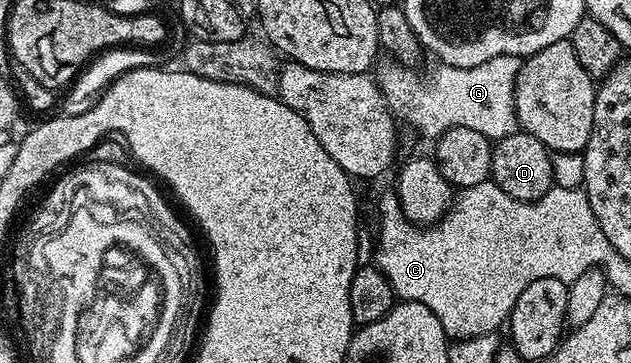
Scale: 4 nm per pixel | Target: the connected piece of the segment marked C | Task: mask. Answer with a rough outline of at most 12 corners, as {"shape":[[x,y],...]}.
{"shape":[[580,187],[462,189],[426,226],[379,200],[374,263],[452,341],[611,243]]}

